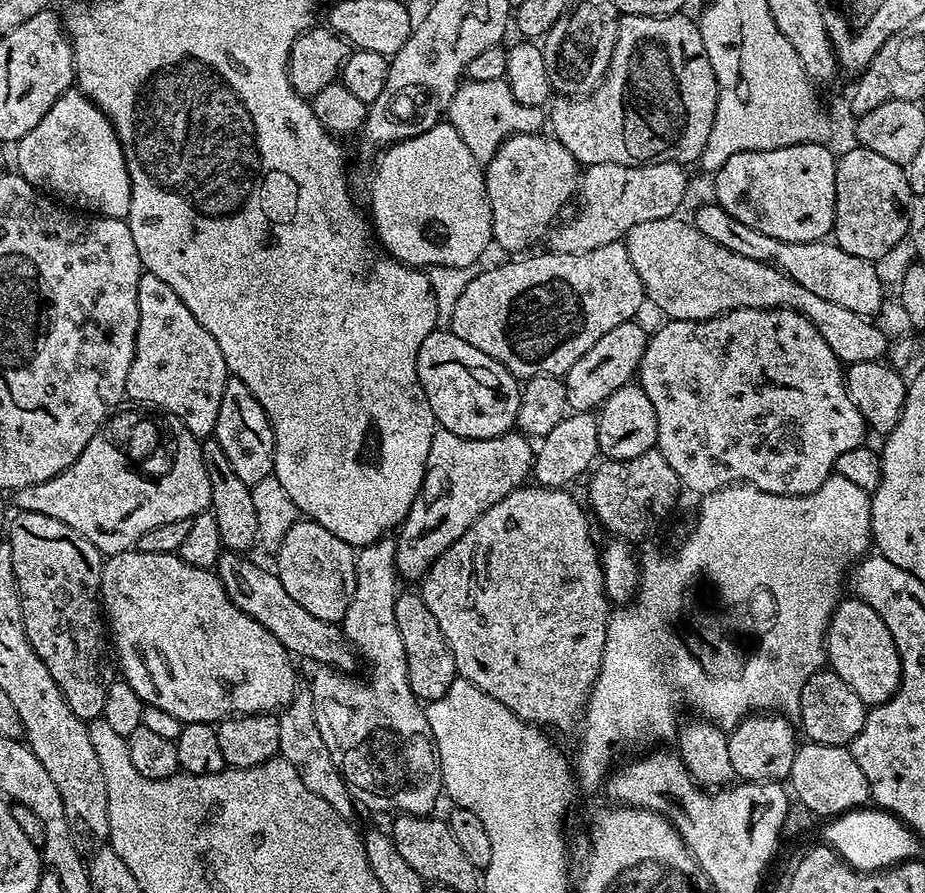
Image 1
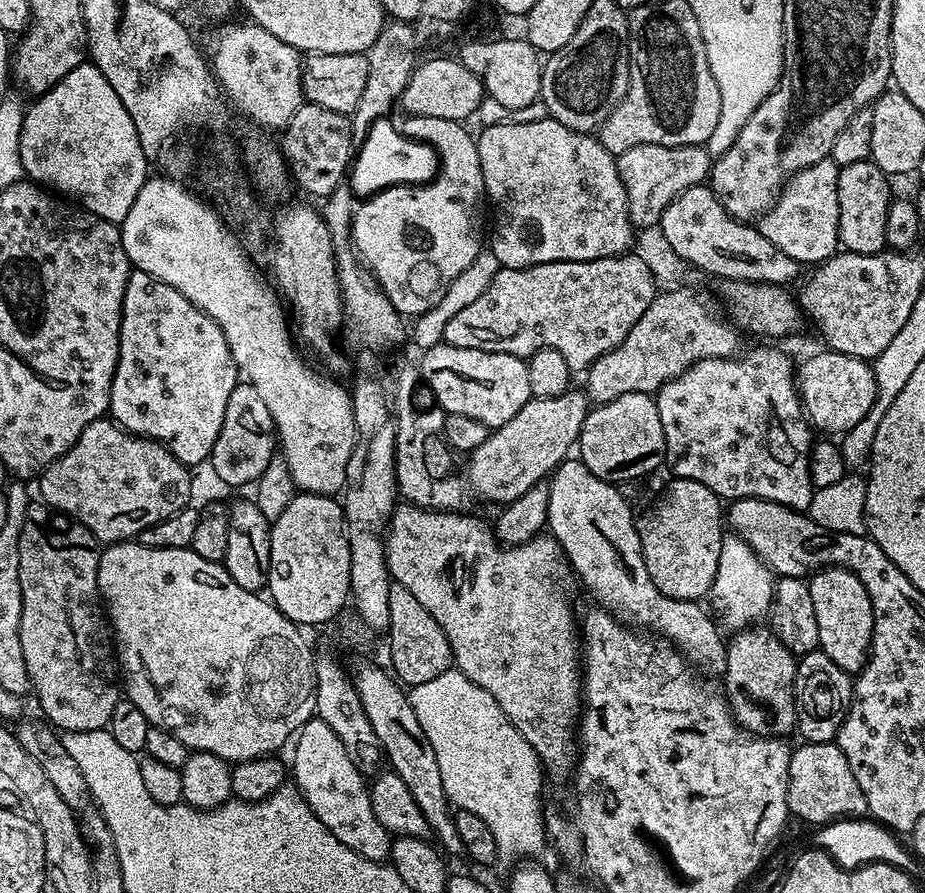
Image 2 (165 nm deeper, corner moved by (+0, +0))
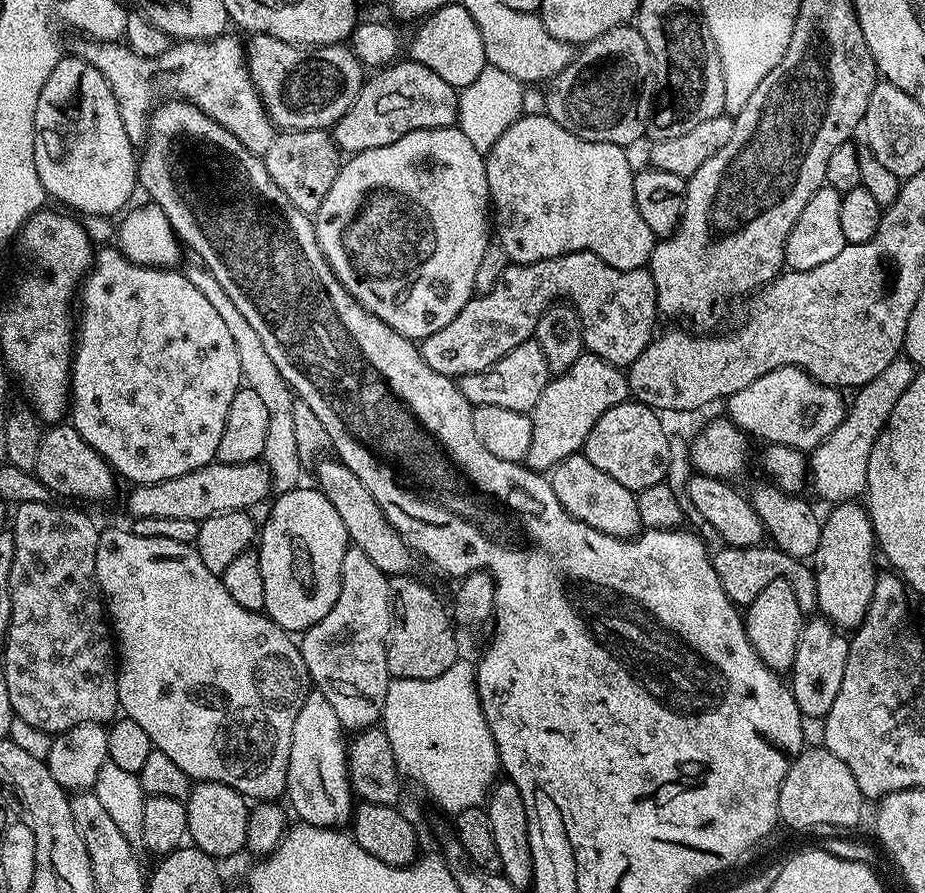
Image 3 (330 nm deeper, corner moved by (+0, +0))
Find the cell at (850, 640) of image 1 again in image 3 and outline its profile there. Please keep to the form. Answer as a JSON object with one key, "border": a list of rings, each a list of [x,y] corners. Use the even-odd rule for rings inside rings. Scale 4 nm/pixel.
{"border":[[[863,503],[837,504],[831,511],[820,525],[818,550],[814,557],[818,612],[839,629],[854,630],[866,618],[866,610],[874,598],[874,582],[878,575],[876,535]]]}

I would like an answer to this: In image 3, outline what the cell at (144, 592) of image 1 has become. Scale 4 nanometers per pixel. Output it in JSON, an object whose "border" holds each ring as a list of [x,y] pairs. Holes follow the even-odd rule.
{"border":[[[105,527],[98,538],[98,550],[96,551],[96,587],[106,605],[106,616],[110,621],[110,627],[114,633],[114,643],[118,653],[116,685],[118,686],[118,698],[120,699],[119,711],[127,719],[138,722],[138,726],[142,726],[142,730],[146,730],[147,736],[150,737],[152,747],[162,750],[162,754],[167,754],[181,770],[186,770],[186,774],[194,782],[201,780],[222,782],[226,786],[238,790],[245,798],[252,802],[279,801],[288,790],[286,786],[286,774],[288,773],[288,763],[290,762],[290,738],[294,738],[294,721],[298,719],[298,710],[302,710],[304,700],[308,697],[310,691],[308,667],[300,653],[299,643],[289,633],[285,632],[283,628],[280,628],[274,623],[264,612],[251,612],[250,610],[246,610],[246,606],[238,606],[238,602],[234,602],[234,598],[230,598],[230,594],[226,591],[223,579],[217,573],[206,570],[206,565],[203,564],[202,558],[198,558],[195,547],[190,544],[183,544],[182,542],[170,542],[170,538],[146,538],[145,536],[134,534],[127,527],[108,529]]]}

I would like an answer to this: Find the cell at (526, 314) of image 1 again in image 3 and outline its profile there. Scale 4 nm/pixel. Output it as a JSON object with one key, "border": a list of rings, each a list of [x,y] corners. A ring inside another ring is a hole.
{"border":[[[571,252],[565,256],[533,264],[509,263],[502,278],[494,282],[494,290],[473,295],[472,299],[466,302],[466,306],[462,306],[460,313],[450,322],[446,322],[446,326],[442,326],[442,330],[434,330],[434,334],[419,341],[420,353],[426,366],[430,366],[430,370],[443,376],[459,378],[466,374],[485,372],[506,354],[510,354],[510,350],[522,346],[522,342],[533,339],[538,318],[542,318],[542,314],[549,306],[560,301],[567,302],[575,308],[582,322],[585,349],[599,360],[610,362],[621,370],[627,369],[629,364],[636,361],[638,354],[646,350],[646,346],[657,331],[656,287],[651,271],[647,267],[618,270],[589,252]]]}

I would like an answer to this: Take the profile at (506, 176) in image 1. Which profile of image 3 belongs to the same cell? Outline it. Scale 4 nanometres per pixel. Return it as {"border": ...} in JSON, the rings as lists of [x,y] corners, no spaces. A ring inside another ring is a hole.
{"border":[[[521,114],[517,120],[502,133],[486,153],[484,165],[486,166],[486,182],[488,183],[488,199],[490,212],[494,217],[494,236],[500,248],[507,254],[509,261],[514,264],[533,264],[550,258],[565,256],[571,252],[589,252],[602,262],[614,266],[618,270],[634,270],[645,267],[651,261],[652,251],[656,249],[658,237],[646,226],[642,214],[638,214],[638,202],[634,202],[634,167],[628,161],[628,156],[623,147],[610,142],[590,142],[586,138],[578,138],[566,130],[566,126],[558,126],[547,114],[540,116],[528,116]]]}

